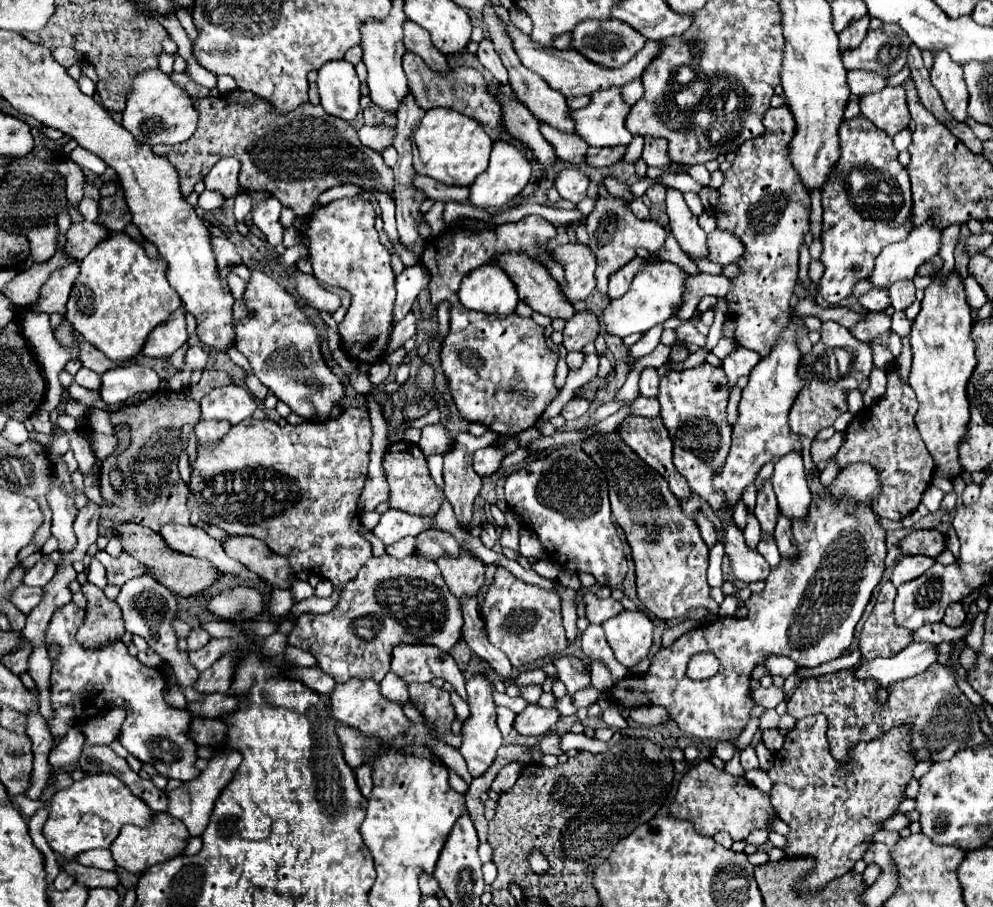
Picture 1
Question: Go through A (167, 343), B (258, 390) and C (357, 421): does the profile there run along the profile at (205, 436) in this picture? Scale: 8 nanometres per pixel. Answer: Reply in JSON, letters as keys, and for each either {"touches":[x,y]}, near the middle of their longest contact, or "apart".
{"A":"apart","B":"apart","C":{"touches":[217,439]}}

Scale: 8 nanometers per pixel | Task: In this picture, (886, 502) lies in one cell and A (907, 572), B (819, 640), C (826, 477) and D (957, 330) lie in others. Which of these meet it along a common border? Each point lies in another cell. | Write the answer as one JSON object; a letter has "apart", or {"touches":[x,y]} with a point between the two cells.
{"A":"apart","B":{"touches":[879,483]},"C":{"touches":[836,463]},"D":{"touches":[917,429]}}

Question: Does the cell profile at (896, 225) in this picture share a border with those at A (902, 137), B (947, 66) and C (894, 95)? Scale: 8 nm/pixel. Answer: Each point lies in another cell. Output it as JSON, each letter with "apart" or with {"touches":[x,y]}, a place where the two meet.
{"A":{"touches":[894,146]},"B":"apart","C":{"touches":[877,126]}}

